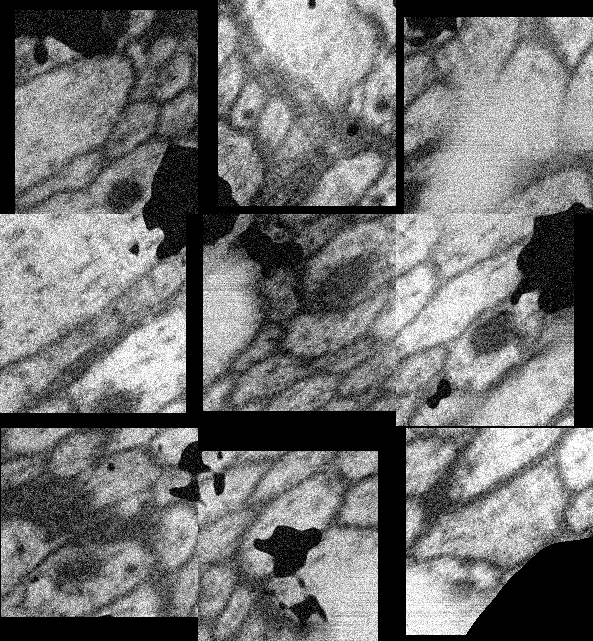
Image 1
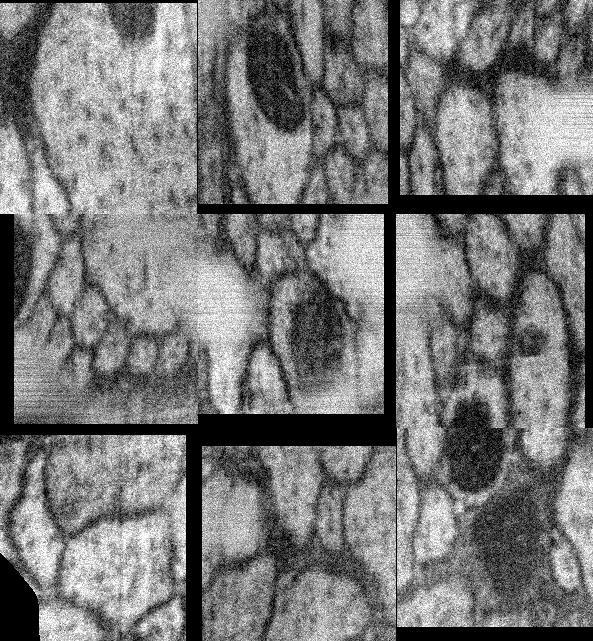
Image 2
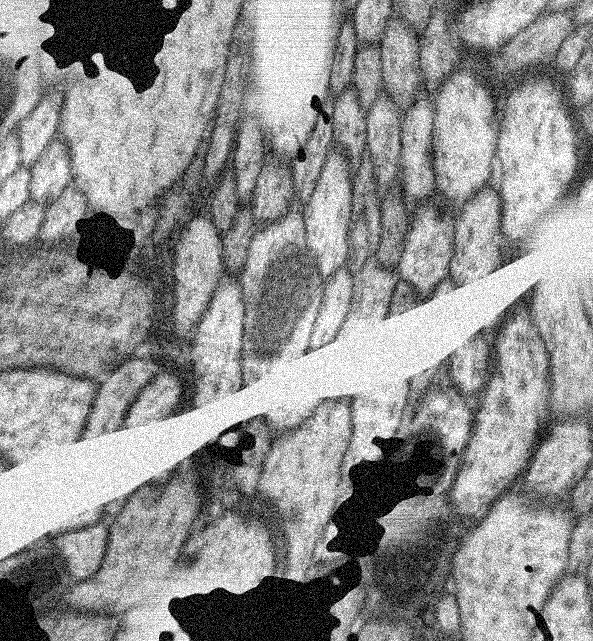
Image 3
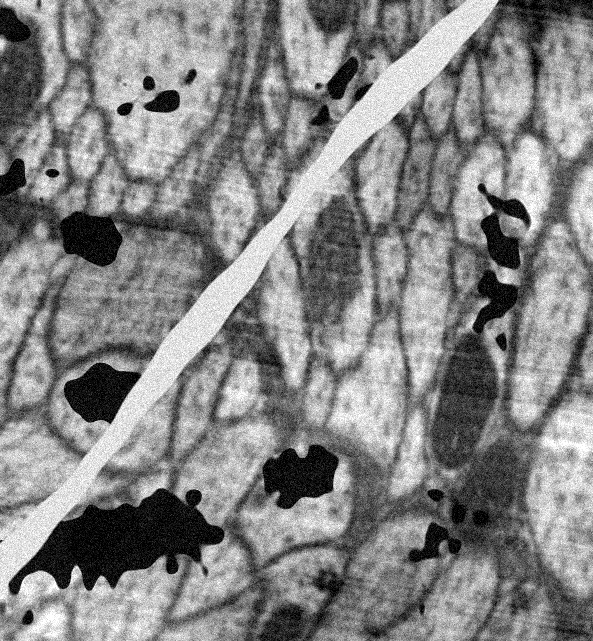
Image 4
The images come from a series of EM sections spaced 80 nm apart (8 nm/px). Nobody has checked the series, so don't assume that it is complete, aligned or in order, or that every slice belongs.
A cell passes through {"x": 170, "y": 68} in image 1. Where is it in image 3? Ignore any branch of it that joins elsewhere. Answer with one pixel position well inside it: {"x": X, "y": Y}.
{"x": 17, "y": 190}

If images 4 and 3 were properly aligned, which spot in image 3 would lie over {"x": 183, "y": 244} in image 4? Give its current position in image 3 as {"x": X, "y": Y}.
{"x": 148, "y": 271}

